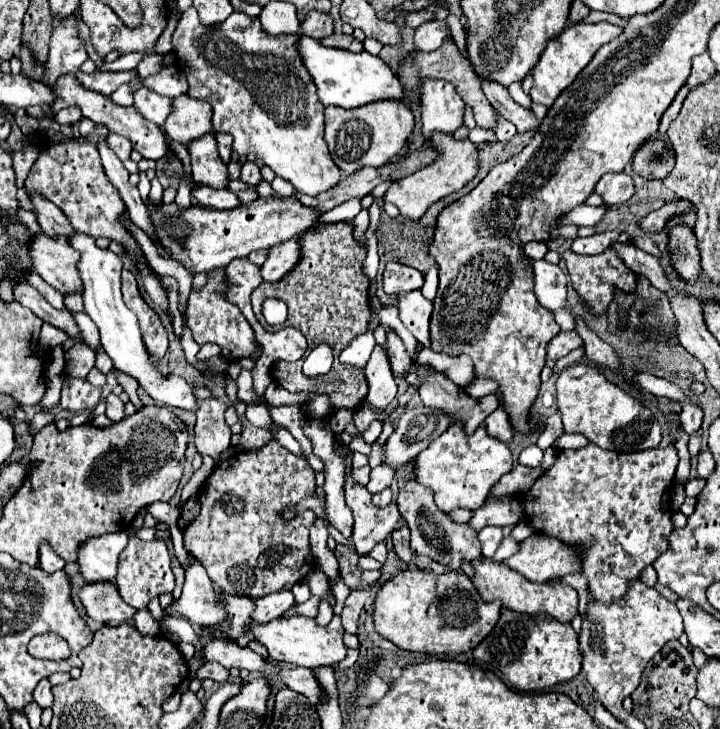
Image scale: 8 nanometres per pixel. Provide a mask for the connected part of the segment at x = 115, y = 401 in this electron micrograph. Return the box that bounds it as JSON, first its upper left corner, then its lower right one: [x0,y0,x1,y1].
[105,394,125,424]

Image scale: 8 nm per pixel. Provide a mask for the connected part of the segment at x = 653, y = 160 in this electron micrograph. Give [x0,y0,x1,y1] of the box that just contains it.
[633,134,675,180]

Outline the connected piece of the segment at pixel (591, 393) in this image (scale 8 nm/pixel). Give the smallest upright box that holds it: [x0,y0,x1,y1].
[555,362,661,452]

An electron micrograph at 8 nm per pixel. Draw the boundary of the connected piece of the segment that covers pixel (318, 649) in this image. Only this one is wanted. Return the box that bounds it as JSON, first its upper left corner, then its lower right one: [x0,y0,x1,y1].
[251,616,347,668]

